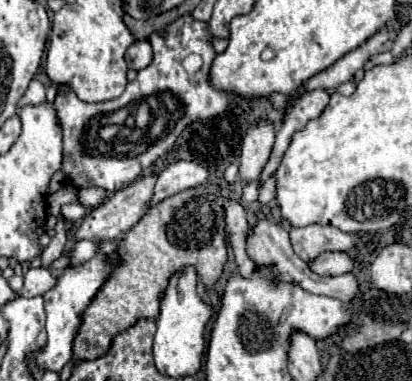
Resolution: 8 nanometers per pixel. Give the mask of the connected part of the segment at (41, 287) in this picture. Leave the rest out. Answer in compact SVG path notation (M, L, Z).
M28 268L24 272L24 288L20 290L22 296L32 298L32 296L42 296L46 294L50 288L54 288L56 278L50 274L48 268Z

